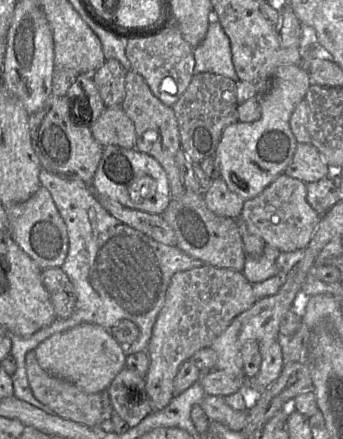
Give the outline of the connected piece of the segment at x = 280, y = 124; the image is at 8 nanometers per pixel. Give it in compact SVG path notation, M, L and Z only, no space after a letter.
M296 65L282 66L275 72L269 90L258 97L261 117L250 123L238 121L224 129L214 155L219 162L220 177L227 187L243 200L259 195L279 175L284 174L285 168L292 161L298 142L290 129L289 121L296 106L304 100L310 86L310 78L305 68Z

